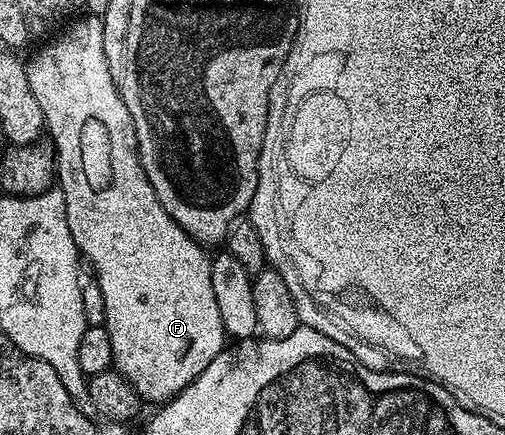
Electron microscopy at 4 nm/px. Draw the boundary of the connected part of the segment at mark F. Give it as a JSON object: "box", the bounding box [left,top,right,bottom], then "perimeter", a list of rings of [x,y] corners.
{"box":[27,17,226,405],"perimeter":[[[99,17],[83,18],[78,20],[73,27],[66,28],[53,43],[45,42],[43,44],[45,47],[33,57],[32,63],[30,59],[27,64],[28,80],[34,97],[38,97],[38,105],[42,105],[47,134],[52,134],[50,143],[56,157],[58,190],[64,194],[66,201],[66,221],[70,221],[70,233],[74,237],[81,256],[92,264],[92,270],[102,289],[103,327],[110,333],[110,349],[114,349],[112,367],[119,371],[122,377],[126,377],[126,381],[130,381],[130,385],[141,400],[148,402],[149,399],[152,405],[160,405],[175,397],[182,389],[189,387],[203,373],[206,365],[210,365],[210,361],[214,361],[214,357],[218,357],[218,353],[226,346],[222,316],[218,313],[218,300],[214,297],[214,284],[210,281],[212,259],[204,252],[207,250],[178,226],[170,217],[170,213],[166,213],[166,209],[162,207],[162,201],[158,201],[158,197],[154,193],[154,185],[150,185],[150,181],[142,169],[140,154],[136,151],[136,134],[134,133],[134,121],[130,117],[130,109],[126,109],[126,105],[122,101],[114,72],[108,68],[108,62],[104,56],[102,21]]]}

